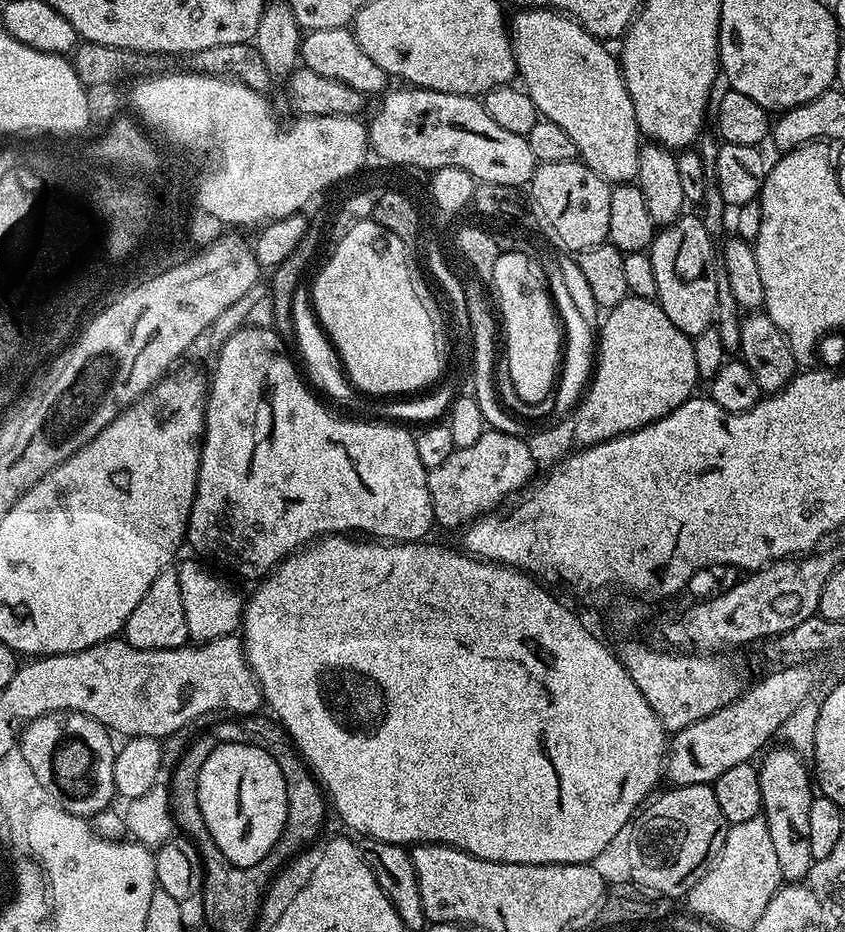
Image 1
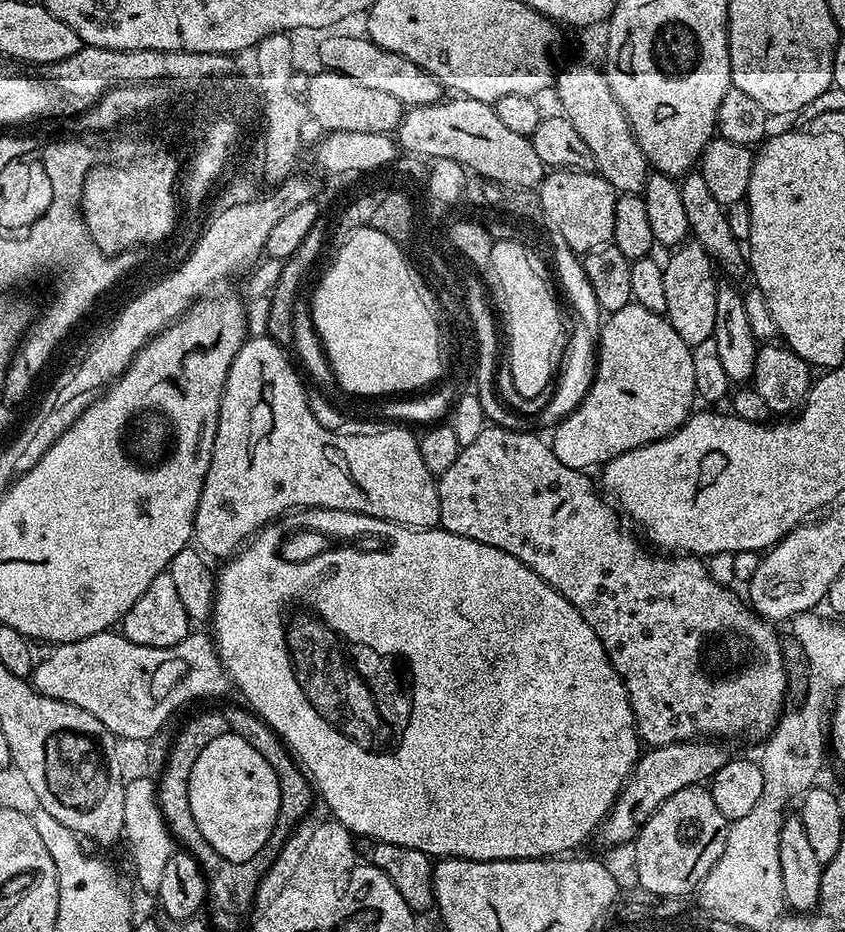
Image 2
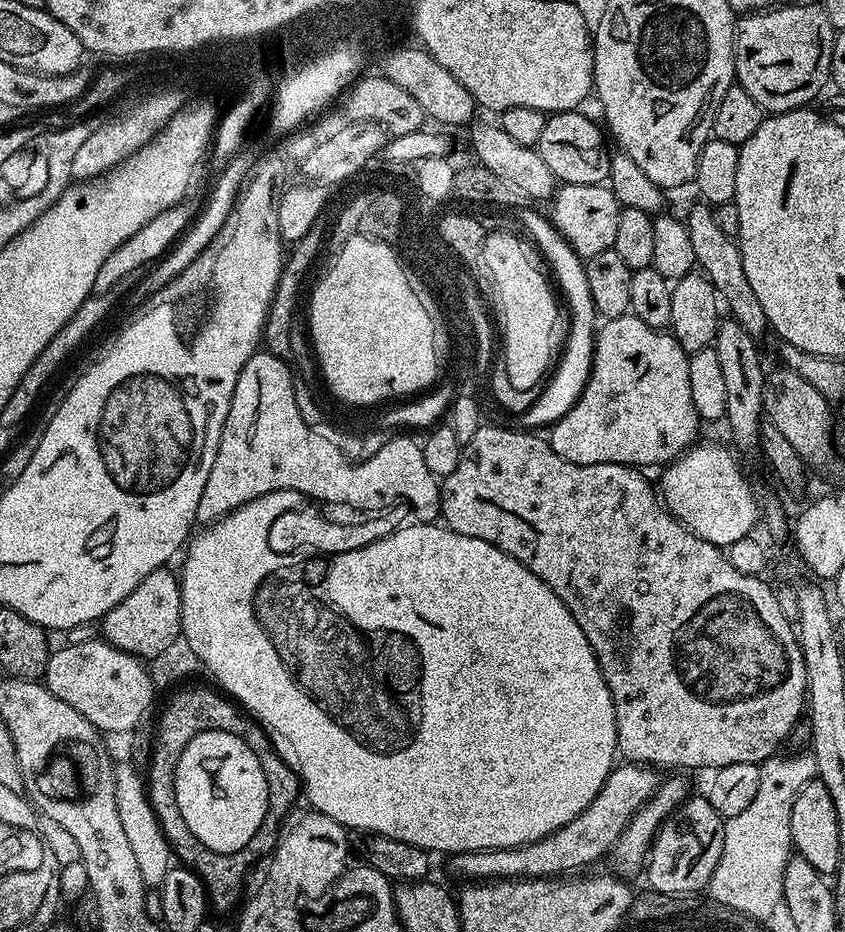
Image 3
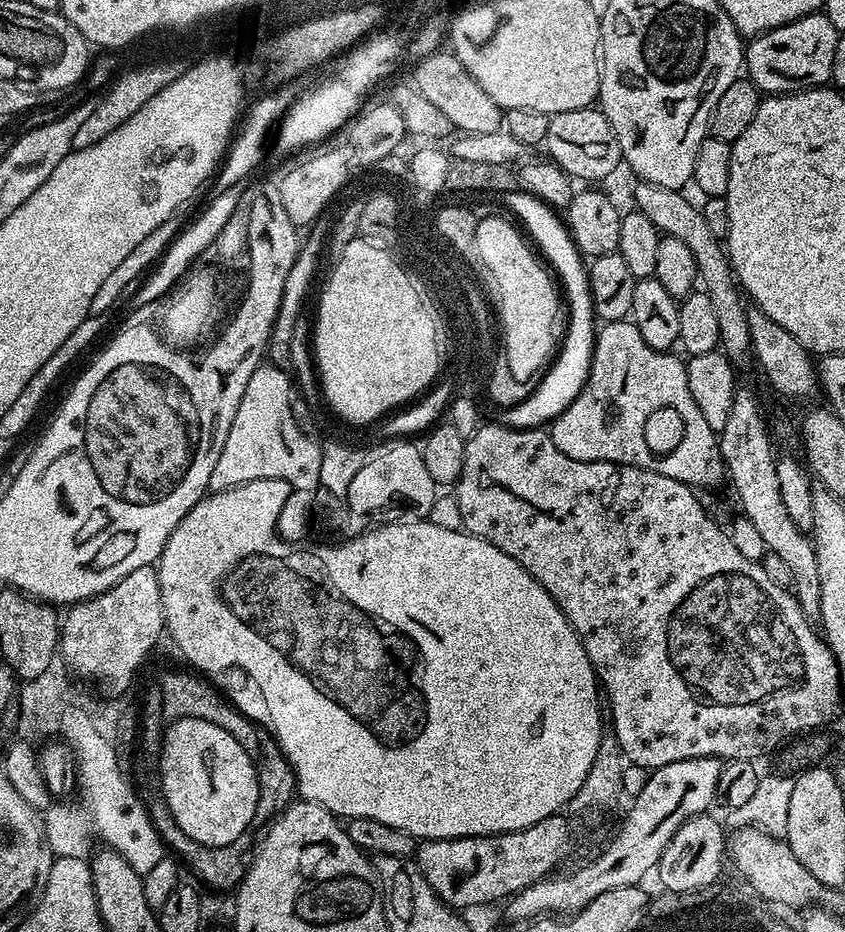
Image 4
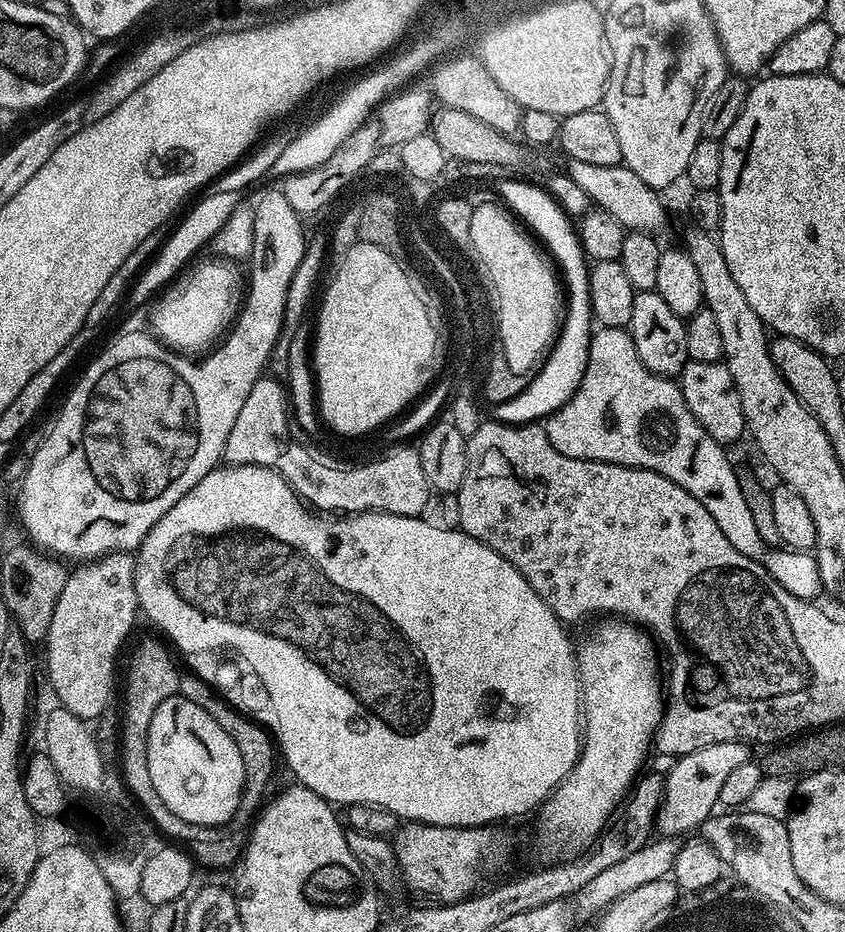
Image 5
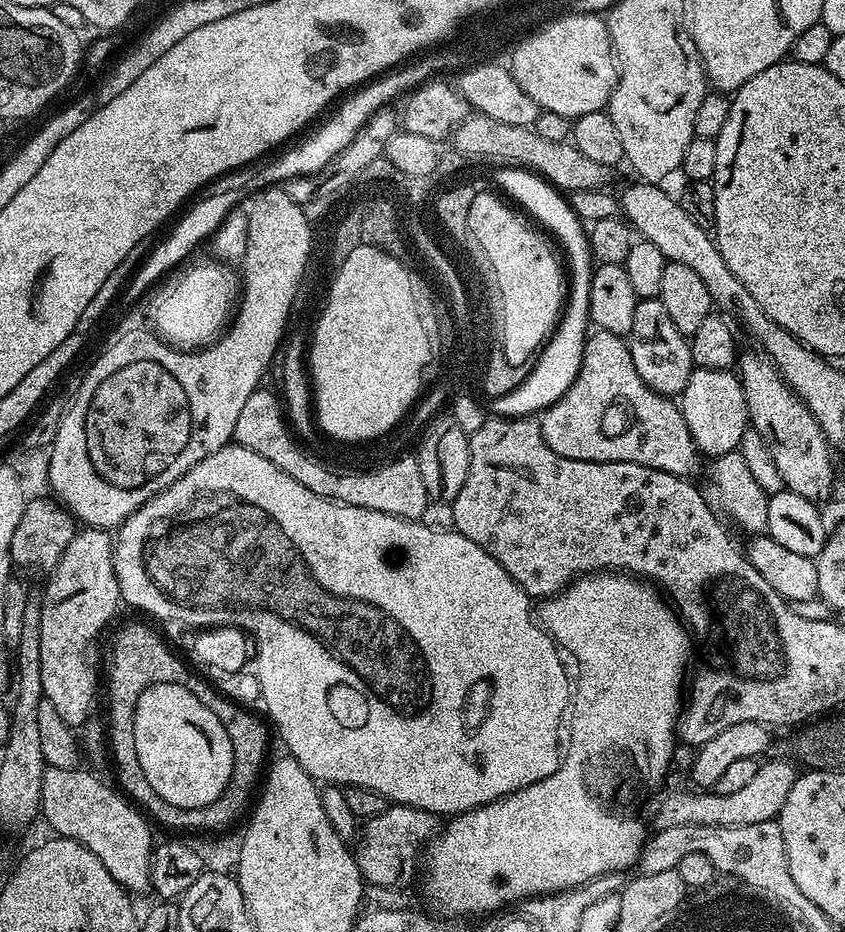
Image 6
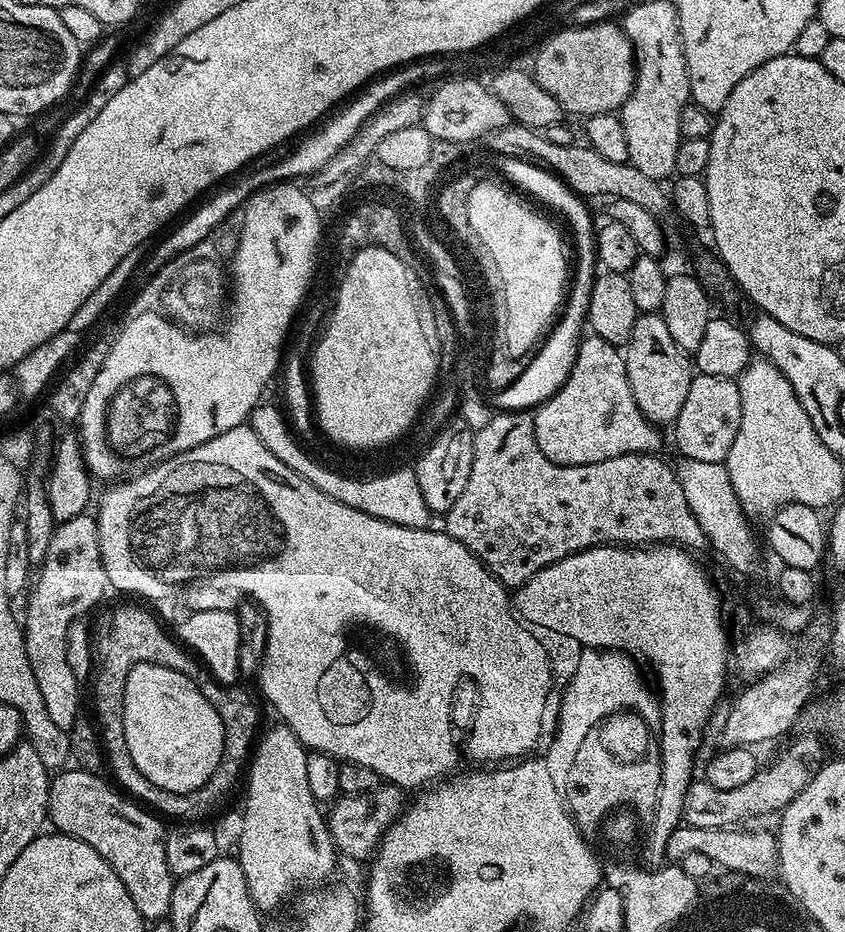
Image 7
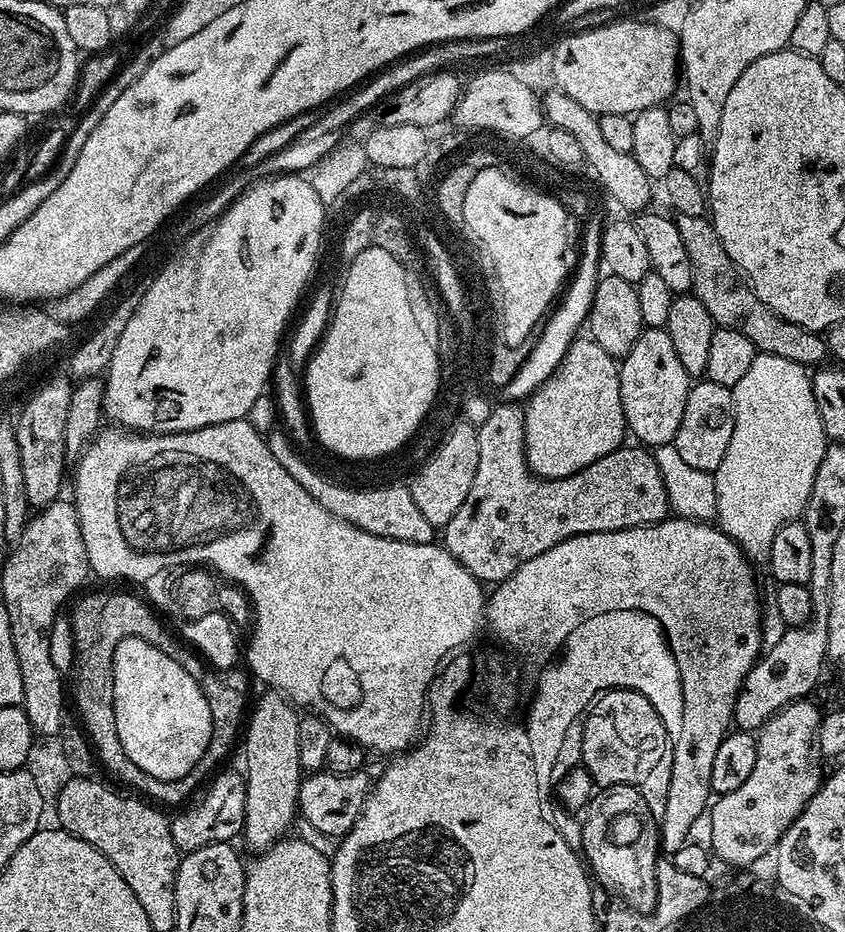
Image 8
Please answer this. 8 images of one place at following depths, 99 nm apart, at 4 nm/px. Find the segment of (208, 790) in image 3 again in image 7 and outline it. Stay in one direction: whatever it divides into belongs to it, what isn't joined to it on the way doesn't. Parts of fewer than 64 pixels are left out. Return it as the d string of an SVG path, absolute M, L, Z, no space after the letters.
M138 664L125 684L126 748L134 766L154 786L174 794L198 790L217 772L224 753L224 727L218 710L206 702L199 683L166 666Z

